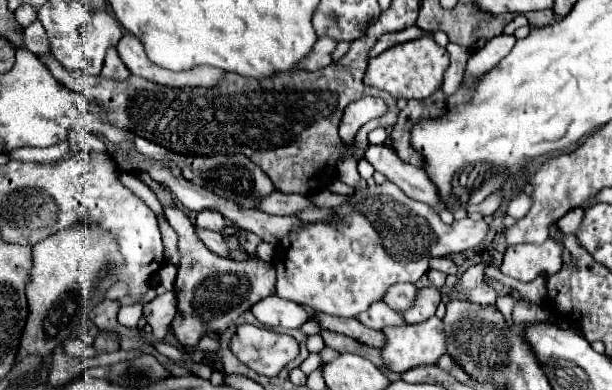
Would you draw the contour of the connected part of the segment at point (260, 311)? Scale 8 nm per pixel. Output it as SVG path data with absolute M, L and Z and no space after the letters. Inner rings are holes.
M277 295L261 299L251 313L267 327L285 327L285 329L299 329L305 321L309 321L309 313L287 299L281 299Z

